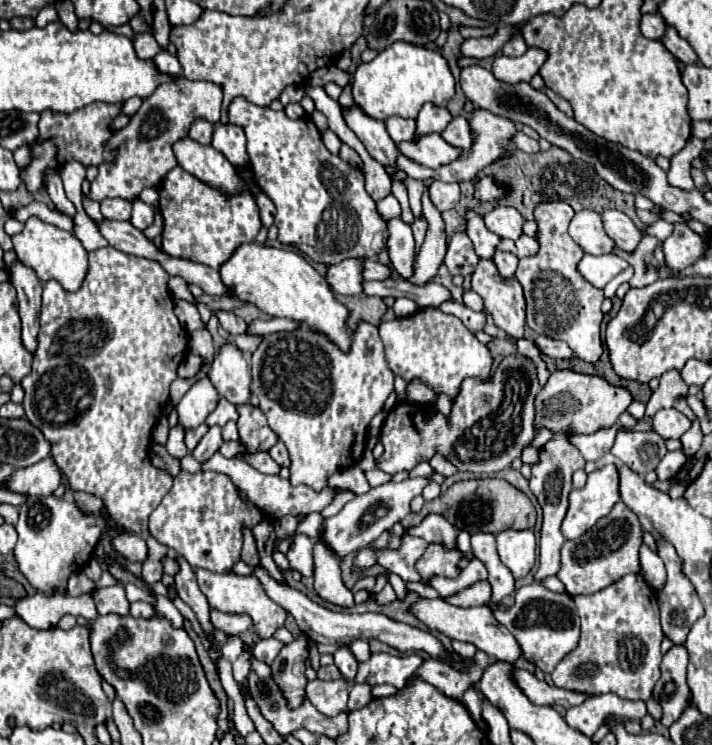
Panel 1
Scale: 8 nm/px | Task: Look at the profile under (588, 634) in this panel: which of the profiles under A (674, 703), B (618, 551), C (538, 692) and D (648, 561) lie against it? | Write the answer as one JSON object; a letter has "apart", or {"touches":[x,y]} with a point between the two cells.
{"A":{"touches":[659,675]},"B":{"touches":[607,586]},"C":{"touches":[566,688]},"D":{"touches":[648,584]}}

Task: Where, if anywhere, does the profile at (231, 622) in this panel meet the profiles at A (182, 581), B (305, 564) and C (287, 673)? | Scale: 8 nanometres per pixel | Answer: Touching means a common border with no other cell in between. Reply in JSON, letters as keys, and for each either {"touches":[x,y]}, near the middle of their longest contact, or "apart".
{"A":{"touches":[209,619]},"B":"apart","C":"apart"}

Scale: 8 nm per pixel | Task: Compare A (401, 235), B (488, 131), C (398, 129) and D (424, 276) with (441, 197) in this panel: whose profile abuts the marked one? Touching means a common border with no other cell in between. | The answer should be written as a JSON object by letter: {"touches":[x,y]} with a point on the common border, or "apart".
{"A":"apart","B":{"touches":[446,181]},"C":"apart","D":{"touches":[432,202]}}

